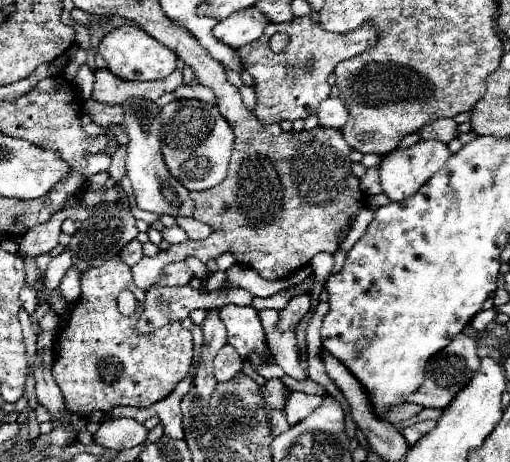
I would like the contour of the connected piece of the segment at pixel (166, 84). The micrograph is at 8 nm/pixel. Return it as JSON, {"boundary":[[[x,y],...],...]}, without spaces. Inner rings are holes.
{"boundary":[[[100,68],[94,74],[92,98],[108,104],[122,104],[128,98],[146,98],[154,102],[162,94],[174,92],[180,86],[184,86],[184,76],[180,70],[174,70],[168,78],[156,82],[128,82],[128,80],[120,80],[106,68]]]}

